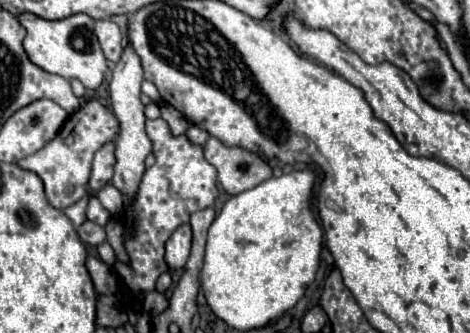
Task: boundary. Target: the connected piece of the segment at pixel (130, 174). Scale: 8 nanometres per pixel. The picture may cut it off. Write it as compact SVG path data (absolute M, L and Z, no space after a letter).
M130 47L124 49L122 59L118 61L114 75L112 75L112 83L110 83L110 99L112 99L112 111L120 123L118 129L118 139L116 139L116 165L114 165L114 177L112 177L112 185L124 195L126 203L132 203L138 191L138 185L142 181L142 173L144 173L144 159L146 155L152 151L152 141L148 139L146 131L144 131L144 105L140 101L140 83L142 83L142 63L136 55L136 51Z

